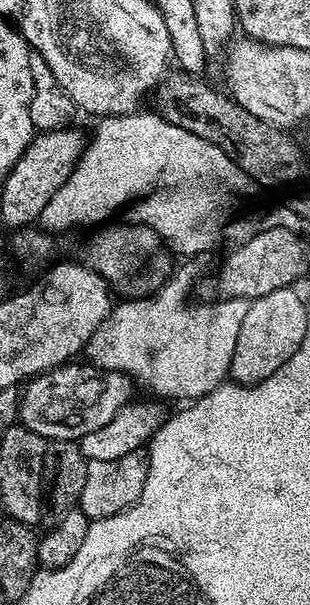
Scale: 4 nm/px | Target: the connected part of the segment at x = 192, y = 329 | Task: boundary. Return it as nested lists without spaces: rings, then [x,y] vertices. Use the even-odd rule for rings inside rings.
[[[188,261],[185,267],[177,266],[174,274],[157,289],[151,297],[125,298],[117,302],[112,312],[94,329],[86,348],[87,362],[102,371],[121,371],[129,379],[157,391],[165,400],[201,399],[229,378],[232,358],[238,345],[238,337],[244,330],[244,318],[248,303],[243,299],[217,298],[217,303],[200,303],[197,307],[188,304],[188,294],[196,279],[195,262]]]

